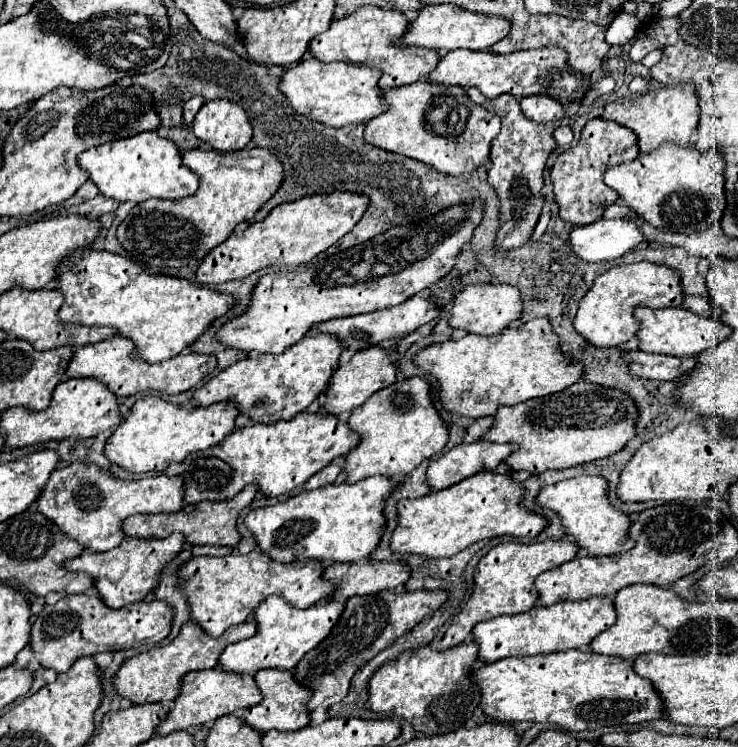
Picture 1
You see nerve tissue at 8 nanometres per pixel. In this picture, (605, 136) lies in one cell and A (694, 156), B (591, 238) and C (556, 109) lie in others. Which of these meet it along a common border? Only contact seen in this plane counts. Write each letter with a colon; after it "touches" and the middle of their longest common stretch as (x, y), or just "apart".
A: touches (611, 167)
B: touches (587, 223)
C: apart

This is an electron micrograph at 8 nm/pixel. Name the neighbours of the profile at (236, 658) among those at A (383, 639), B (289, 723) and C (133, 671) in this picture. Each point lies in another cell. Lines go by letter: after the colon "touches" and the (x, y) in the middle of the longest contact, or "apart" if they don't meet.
A: touches (321, 640)
B: touches (271, 668)
C: touches (237, 641)

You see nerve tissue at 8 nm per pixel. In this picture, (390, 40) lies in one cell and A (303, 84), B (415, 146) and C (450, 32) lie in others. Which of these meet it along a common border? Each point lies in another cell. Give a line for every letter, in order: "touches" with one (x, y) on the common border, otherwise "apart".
A: touches (353, 63)
B: touches (404, 85)
C: touches (413, 46)

